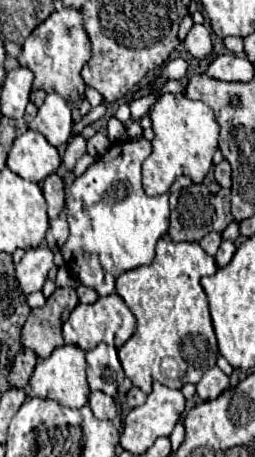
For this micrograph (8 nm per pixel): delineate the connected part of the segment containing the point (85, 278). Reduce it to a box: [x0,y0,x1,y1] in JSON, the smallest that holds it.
[61,137,191,295]

